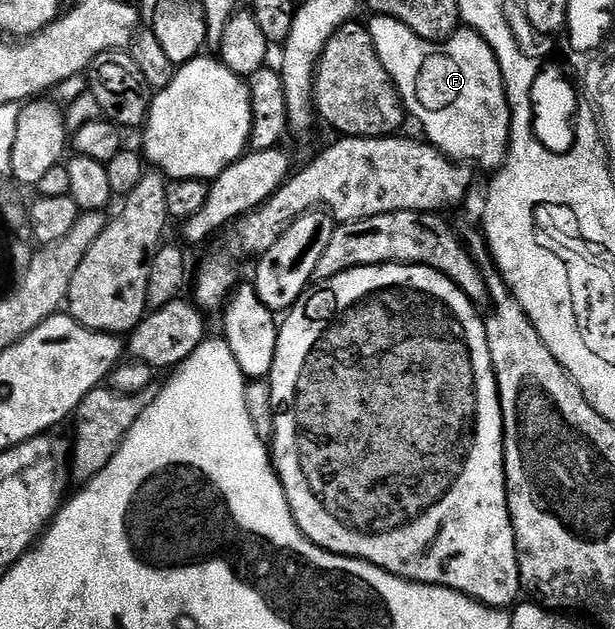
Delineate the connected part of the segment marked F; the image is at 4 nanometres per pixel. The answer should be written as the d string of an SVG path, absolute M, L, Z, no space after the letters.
M460 28L445 42L426 42L424 38L412 37L411 42L399 42L396 46L377 45L377 56L381 64L395 80L395 89L403 101L406 113L419 121L422 137L446 154L452 162L480 166L494 172L507 158L507 147L511 145L511 106L507 102L507 89L503 86L501 72L495 53L475 30Z

